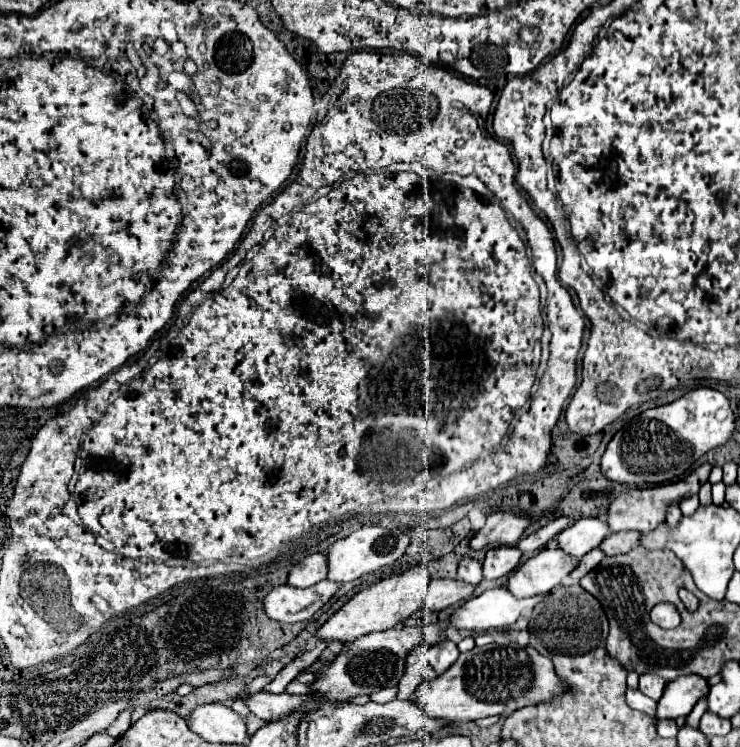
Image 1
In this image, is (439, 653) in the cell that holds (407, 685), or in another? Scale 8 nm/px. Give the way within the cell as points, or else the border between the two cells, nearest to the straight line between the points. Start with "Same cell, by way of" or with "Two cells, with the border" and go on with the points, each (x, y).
Two cells, with the border (429, 644), (429, 648), (427, 651), (427, 659), (430, 661), (431, 667), (436, 671), (437, 675)

